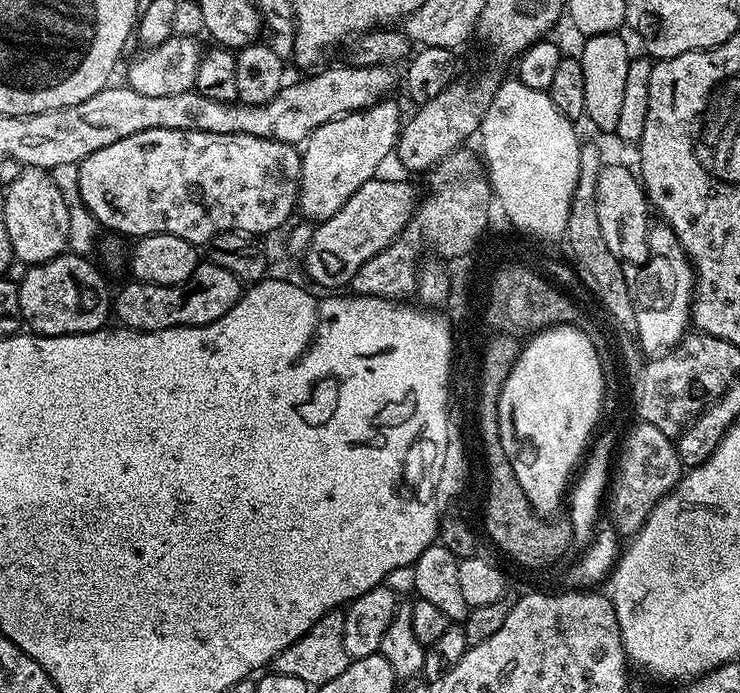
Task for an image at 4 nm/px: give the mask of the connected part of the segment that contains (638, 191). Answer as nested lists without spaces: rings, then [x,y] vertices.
[[[605,163],[598,174],[596,187],[596,205],[598,206],[598,223],[602,229],[602,239],[605,240],[610,254],[625,265],[642,266],[648,261],[648,212],[650,205],[644,195],[644,185],[640,183],[637,173],[632,172],[624,164]]]

